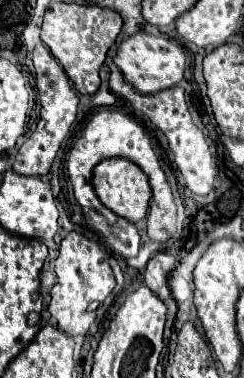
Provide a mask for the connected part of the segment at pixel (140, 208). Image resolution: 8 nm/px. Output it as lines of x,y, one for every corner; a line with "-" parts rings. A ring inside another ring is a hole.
107,158
101,160
95,170
93,170
93,188
99,196
99,200
113,210
115,214
127,218
129,222
139,222
147,216
149,210
149,200
151,200
151,188
149,188
149,180
143,174
141,168
137,168
137,164
133,164
127,158

